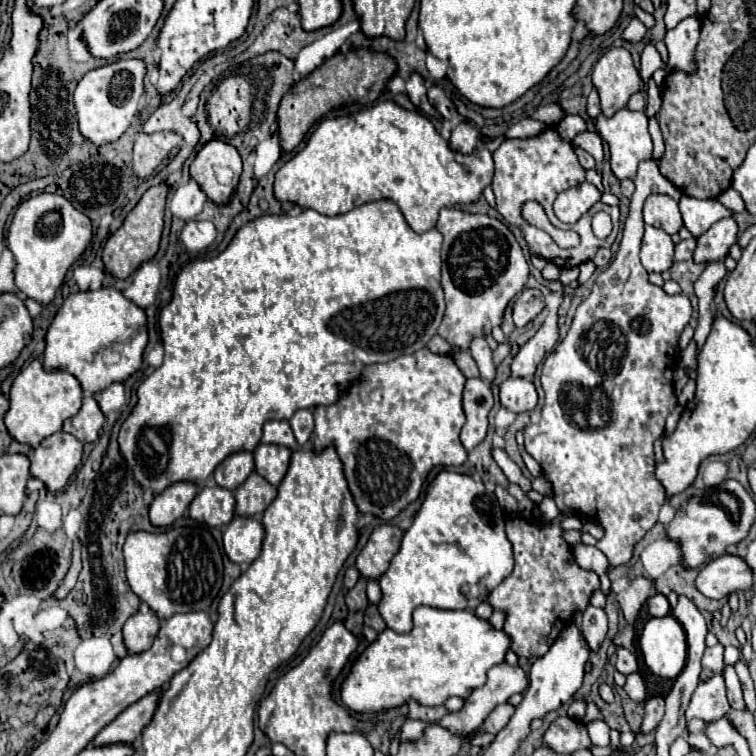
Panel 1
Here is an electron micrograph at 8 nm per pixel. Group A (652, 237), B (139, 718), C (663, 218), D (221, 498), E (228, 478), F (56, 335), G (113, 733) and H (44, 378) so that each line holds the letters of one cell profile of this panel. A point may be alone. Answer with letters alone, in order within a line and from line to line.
A
B G
C
D
E
F
H

